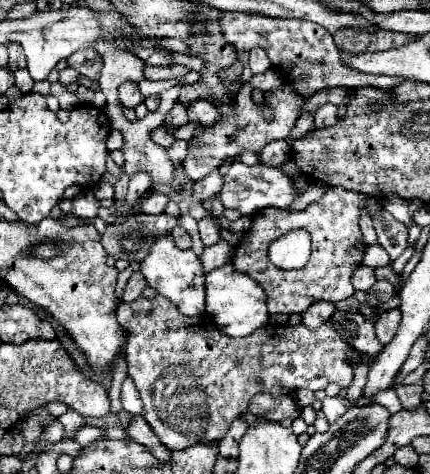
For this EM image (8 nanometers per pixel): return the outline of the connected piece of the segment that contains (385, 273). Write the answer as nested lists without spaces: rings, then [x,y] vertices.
[[[391,266],[375,268],[375,276],[377,276],[379,280],[387,280],[387,282],[391,282],[391,284],[395,286],[395,290],[401,290],[401,288],[403,288],[403,280],[401,280],[401,284],[397,284],[397,282],[399,282],[399,274],[397,274]]]

